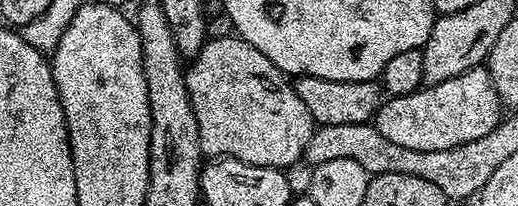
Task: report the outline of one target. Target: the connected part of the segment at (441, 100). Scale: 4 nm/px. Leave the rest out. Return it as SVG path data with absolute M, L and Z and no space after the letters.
M481 66L458 74L458 78L421 86L417 92L388 96L376 111L374 123L378 134L397 146L407 146L410 150L450 150L490 134L501 119L498 90L494 90L487 67Z

